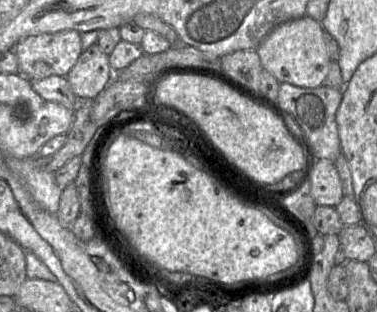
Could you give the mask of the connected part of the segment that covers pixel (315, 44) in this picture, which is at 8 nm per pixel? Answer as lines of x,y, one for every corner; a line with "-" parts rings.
303,16
275,26
256,49
262,67
280,83
317,88
323,85
330,66
330,56
324,40
321,22

